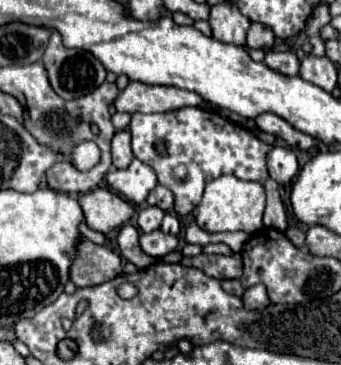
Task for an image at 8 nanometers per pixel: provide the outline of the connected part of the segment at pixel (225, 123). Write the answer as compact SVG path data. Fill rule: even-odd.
M185 106L169 112L153 112L141 114L135 112L129 122L131 148L135 158L149 164L159 178L159 184L167 186L175 194L175 212L179 216L191 214L205 190L205 184L223 176L233 174L241 180L265 182L269 176L265 166L265 156L271 146L263 144L249 132L245 126L237 126L215 110ZM177 166L185 166L185 178L177 178Z

